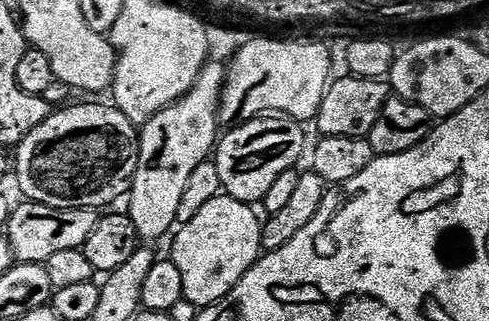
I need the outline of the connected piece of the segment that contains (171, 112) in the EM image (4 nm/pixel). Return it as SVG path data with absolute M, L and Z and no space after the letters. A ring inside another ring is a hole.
M205 64L196 84L181 100L175 100L169 108L163 108L139 129L138 166L127 197L126 211L132 217L141 241L160 240L177 227L176 215L178 205L182 202L182 193L186 190L186 182L197 166L202 166L202 162L213 155L218 143L216 128L225 75L224 64Z

